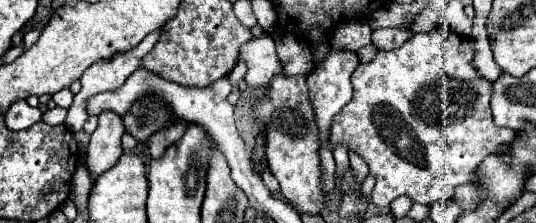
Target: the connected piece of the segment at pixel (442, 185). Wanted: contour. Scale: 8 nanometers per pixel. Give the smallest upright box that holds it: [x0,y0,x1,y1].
[331,25,515,207]

